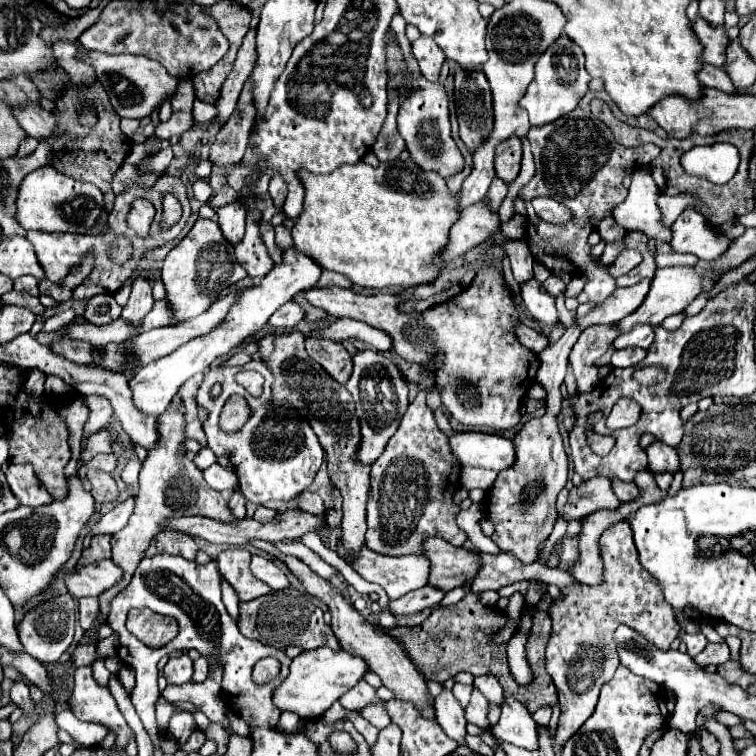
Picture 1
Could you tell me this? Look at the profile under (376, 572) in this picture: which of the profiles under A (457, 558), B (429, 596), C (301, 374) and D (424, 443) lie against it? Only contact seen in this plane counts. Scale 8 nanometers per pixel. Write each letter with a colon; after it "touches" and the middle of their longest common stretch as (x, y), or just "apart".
A: touches (429, 566)
B: touches (409, 592)
C: touches (356, 554)
D: touches (392, 555)

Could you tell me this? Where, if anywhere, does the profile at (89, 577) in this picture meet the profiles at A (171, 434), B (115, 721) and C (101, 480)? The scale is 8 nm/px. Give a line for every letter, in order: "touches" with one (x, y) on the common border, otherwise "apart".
A: touches (120, 578)
B: apart
C: apart

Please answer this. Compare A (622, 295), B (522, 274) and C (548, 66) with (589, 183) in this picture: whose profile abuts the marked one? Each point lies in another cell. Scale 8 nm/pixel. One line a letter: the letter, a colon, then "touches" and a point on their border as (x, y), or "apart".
A: touches (606, 298)
B: touches (529, 249)
C: touches (560, 117)

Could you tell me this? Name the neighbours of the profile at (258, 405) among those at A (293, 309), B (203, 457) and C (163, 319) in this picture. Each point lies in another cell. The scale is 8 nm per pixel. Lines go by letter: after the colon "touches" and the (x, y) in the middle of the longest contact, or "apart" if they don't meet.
A: apart
B: touches (212, 451)
C: apart

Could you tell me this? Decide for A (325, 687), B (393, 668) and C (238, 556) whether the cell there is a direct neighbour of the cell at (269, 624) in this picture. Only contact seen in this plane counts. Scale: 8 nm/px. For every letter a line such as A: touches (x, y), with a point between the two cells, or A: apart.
A: touches (322, 645)
B: touches (335, 636)
C: touches (255, 597)

